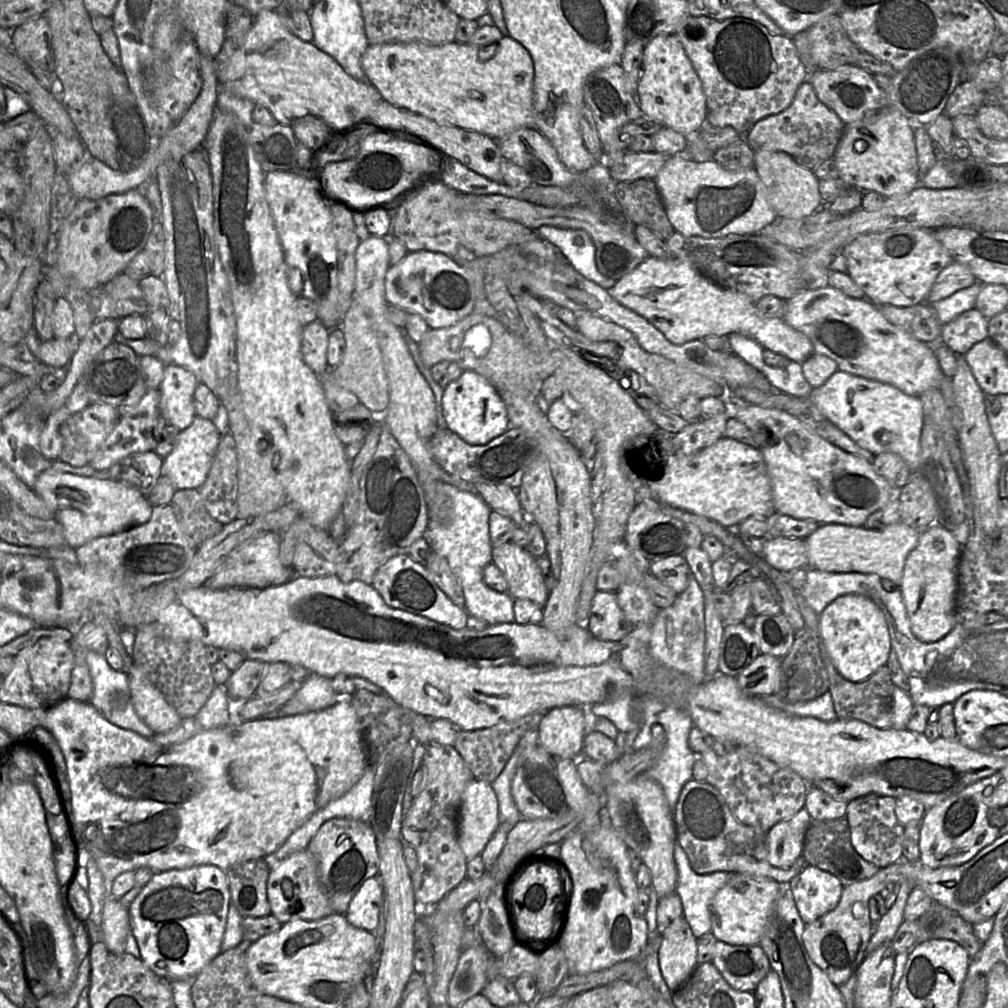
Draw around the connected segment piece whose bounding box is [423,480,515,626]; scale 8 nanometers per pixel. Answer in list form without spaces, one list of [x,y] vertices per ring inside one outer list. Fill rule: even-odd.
[[[444,481],[425,487],[426,503],[430,507],[430,518],[424,538],[431,551],[446,558],[456,575],[465,598],[467,613],[485,621],[489,626],[513,623],[514,599],[488,587],[483,581],[484,568],[492,562],[492,545],[489,535],[491,508],[478,496],[461,490]]]

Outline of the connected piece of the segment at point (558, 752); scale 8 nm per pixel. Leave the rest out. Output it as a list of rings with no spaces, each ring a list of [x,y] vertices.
[[[564,706],[549,710],[538,727],[539,745],[552,755],[579,760],[585,737],[582,708]]]

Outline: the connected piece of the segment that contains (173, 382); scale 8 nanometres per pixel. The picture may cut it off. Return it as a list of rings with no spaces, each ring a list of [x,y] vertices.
[[[165,364],[159,387],[159,407],[167,423],[179,431],[189,427],[196,416],[193,397],[197,384],[198,380],[191,371],[175,364]]]

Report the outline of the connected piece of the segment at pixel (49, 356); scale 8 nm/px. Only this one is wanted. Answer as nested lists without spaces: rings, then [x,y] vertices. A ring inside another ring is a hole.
[[[75,333],[67,339],[54,337],[47,341],[41,340],[37,352],[38,359],[49,367],[64,368],[78,349],[80,341]]]

